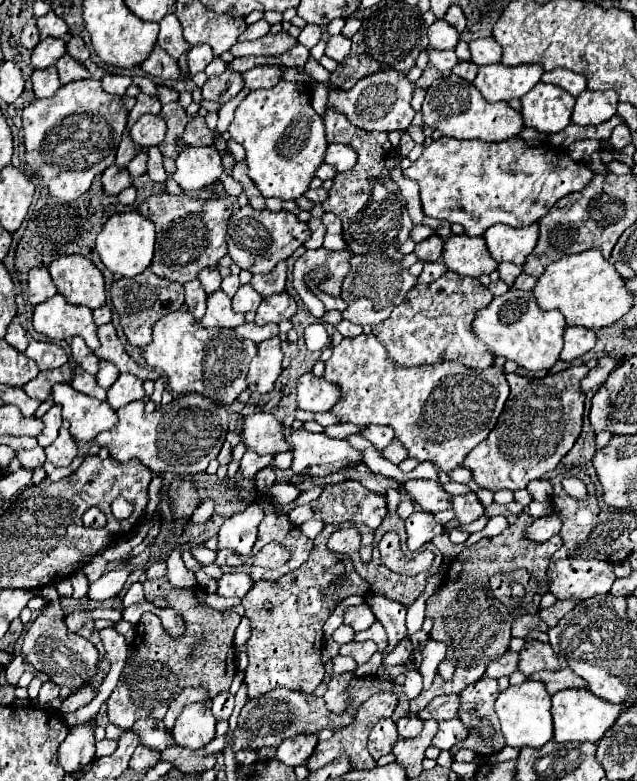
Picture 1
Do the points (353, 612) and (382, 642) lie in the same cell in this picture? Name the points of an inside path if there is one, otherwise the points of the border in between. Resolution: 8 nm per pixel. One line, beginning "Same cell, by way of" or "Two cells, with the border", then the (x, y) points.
Two cells, with the border (355, 633), (367, 630), (368, 628), (370, 628), (370, 626), (372, 626), (372, 624), (377, 619)

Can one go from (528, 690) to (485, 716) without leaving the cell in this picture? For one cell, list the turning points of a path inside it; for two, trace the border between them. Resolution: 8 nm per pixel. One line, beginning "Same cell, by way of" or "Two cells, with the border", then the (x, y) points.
Two cells, with the border (501, 692), (495, 703), (495, 711), (498, 715), (501, 724), (501, 731), (507, 745)

